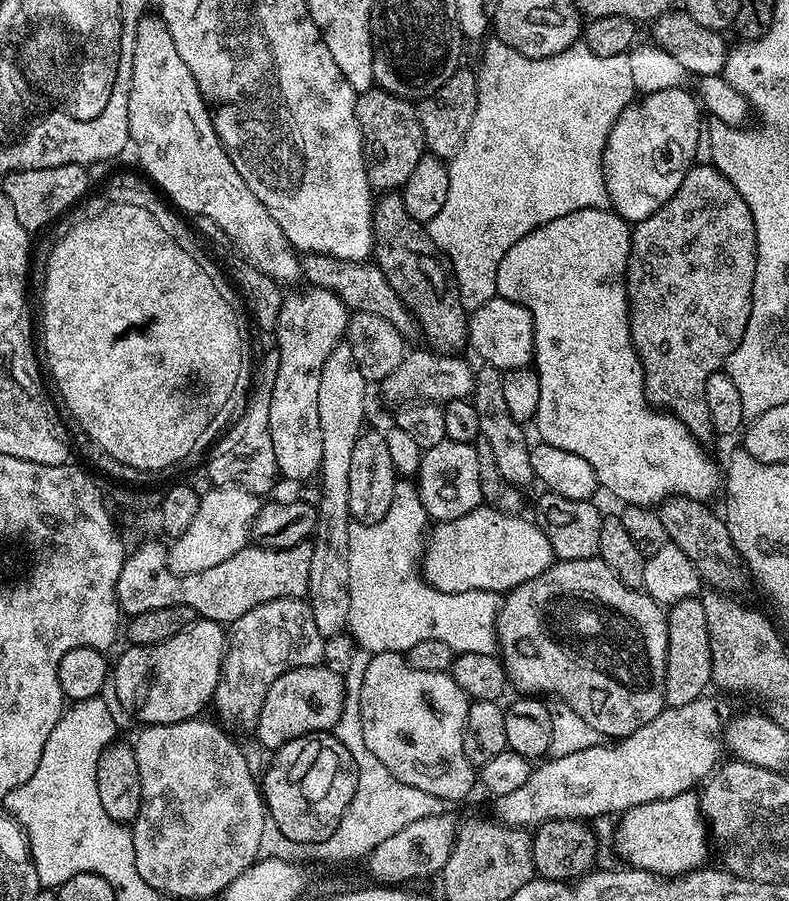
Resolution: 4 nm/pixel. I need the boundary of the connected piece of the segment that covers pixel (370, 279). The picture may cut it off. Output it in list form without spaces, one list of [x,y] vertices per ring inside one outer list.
[[[308,254],[300,261],[300,270],[303,279],[309,285],[326,288],[338,294],[340,301],[352,312],[365,312],[366,314],[378,314],[378,318],[386,318],[394,330],[398,330],[404,336],[405,341],[420,340],[422,333],[420,323],[416,321],[416,315],[413,314],[394,294],[394,286],[386,282],[386,274],[374,262],[361,262],[358,260],[339,260],[333,256],[317,256]]]

